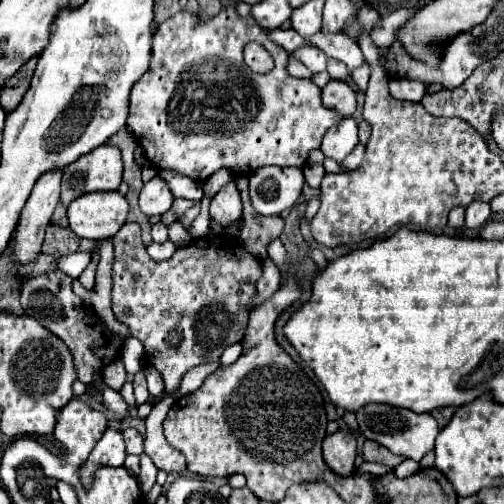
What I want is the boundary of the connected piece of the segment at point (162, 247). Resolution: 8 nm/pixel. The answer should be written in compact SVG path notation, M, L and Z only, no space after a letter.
M166 240L166 242L162 242L162 244L152 242L152 244L148 246L148 254L150 254L152 260L156 260L156 262L168 260L168 258L174 254L174 250L176 250L176 246L174 246L172 240Z

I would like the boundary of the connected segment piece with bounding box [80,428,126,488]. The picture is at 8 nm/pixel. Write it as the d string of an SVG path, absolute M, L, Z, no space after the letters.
M106 428L104 436L94 446L88 462L80 468L80 479L85 488L92 486L95 472L102 466L122 466L126 458L126 446L120 430Z

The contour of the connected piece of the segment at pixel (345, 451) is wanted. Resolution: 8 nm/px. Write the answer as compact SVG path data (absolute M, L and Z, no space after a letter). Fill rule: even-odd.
M334 432L324 438L322 444L324 460L332 472L340 476L354 474L354 458L356 458L356 436L352 432Z

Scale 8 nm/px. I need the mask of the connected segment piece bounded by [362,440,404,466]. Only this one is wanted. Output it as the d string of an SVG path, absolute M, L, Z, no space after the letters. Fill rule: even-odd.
M368 440L364 444L362 454L364 454L366 462L382 462L382 464L388 464L388 466L398 466L404 460L402 456L392 454L388 448L384 448L384 446L380 446L378 442L372 442L372 440Z

